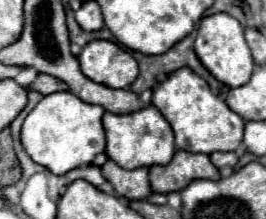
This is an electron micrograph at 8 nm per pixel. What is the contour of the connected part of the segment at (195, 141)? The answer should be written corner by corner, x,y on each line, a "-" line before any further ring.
190,67
176,69
166,81
158,83
152,91
152,105
172,125
178,149
210,155
214,151
236,151
242,143
244,119
230,111
228,105
212,93
210,85

